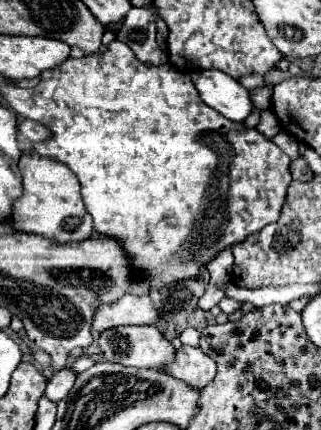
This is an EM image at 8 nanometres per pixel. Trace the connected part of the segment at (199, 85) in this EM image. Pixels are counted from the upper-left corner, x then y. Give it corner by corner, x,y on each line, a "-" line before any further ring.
195,70
191,74
195,88
205,104
233,122
243,122
253,110
249,90
243,88
233,76
221,70

